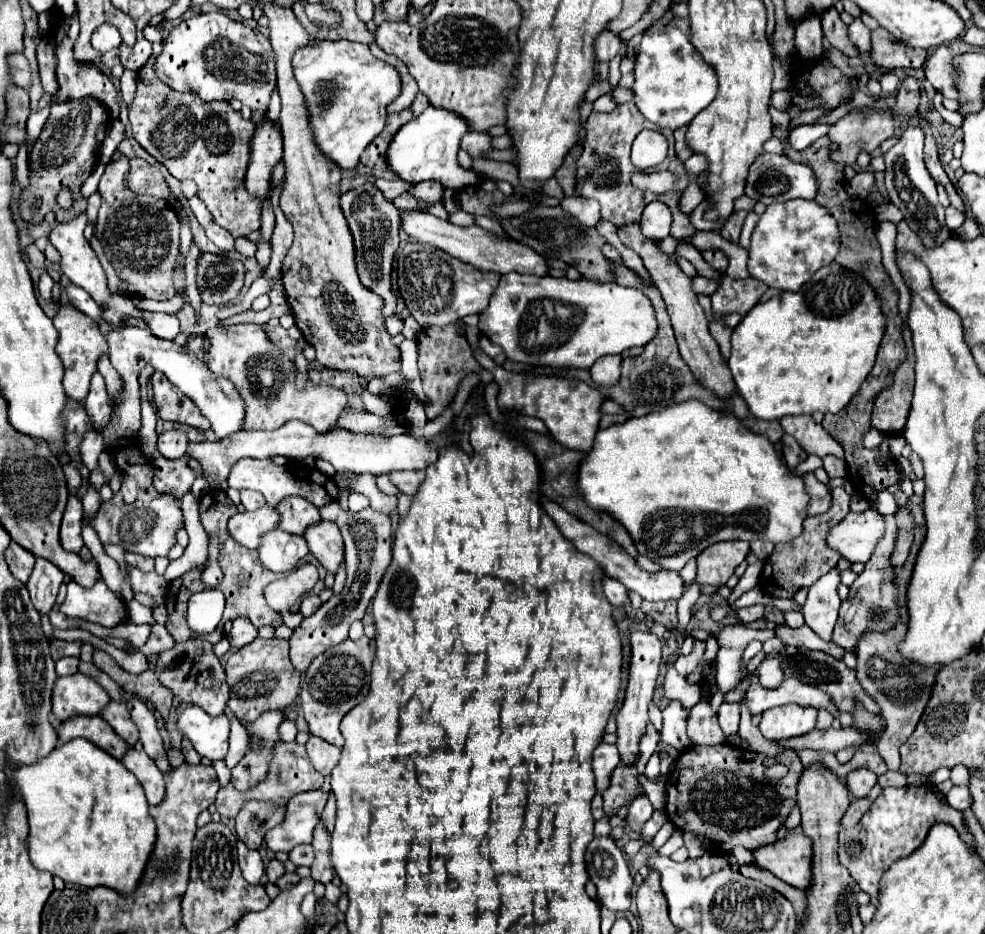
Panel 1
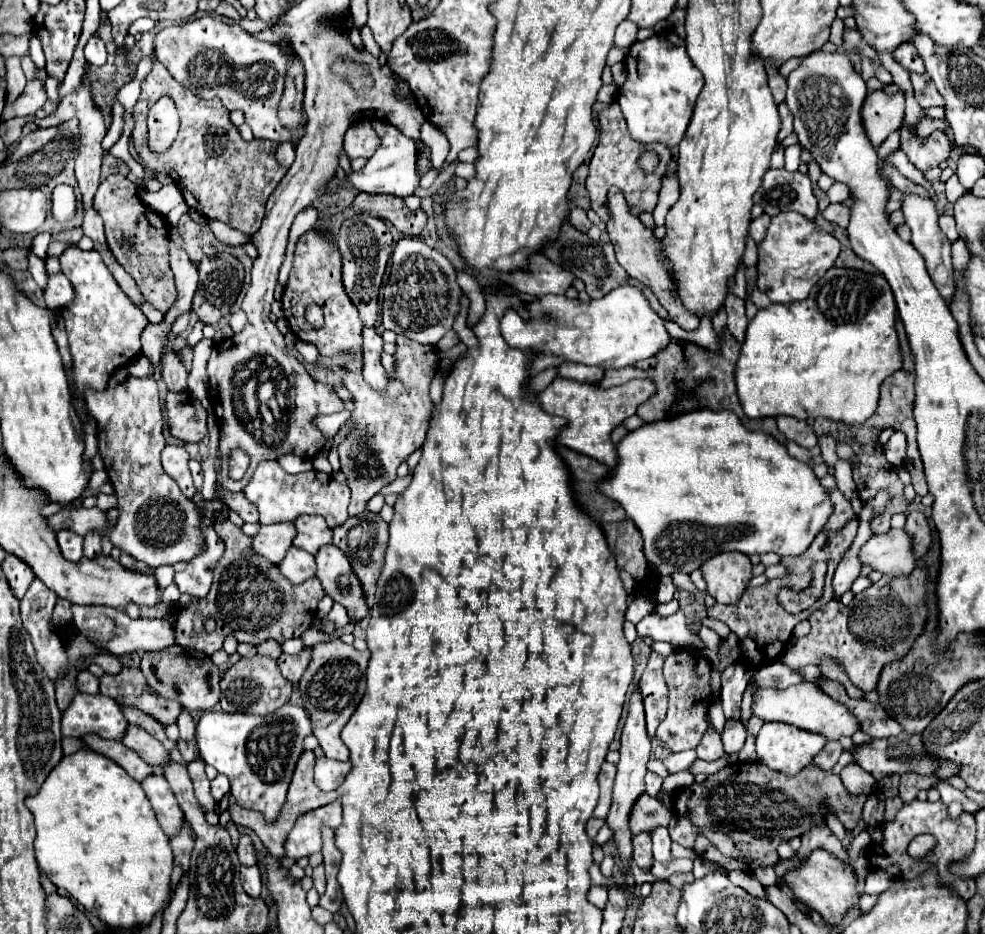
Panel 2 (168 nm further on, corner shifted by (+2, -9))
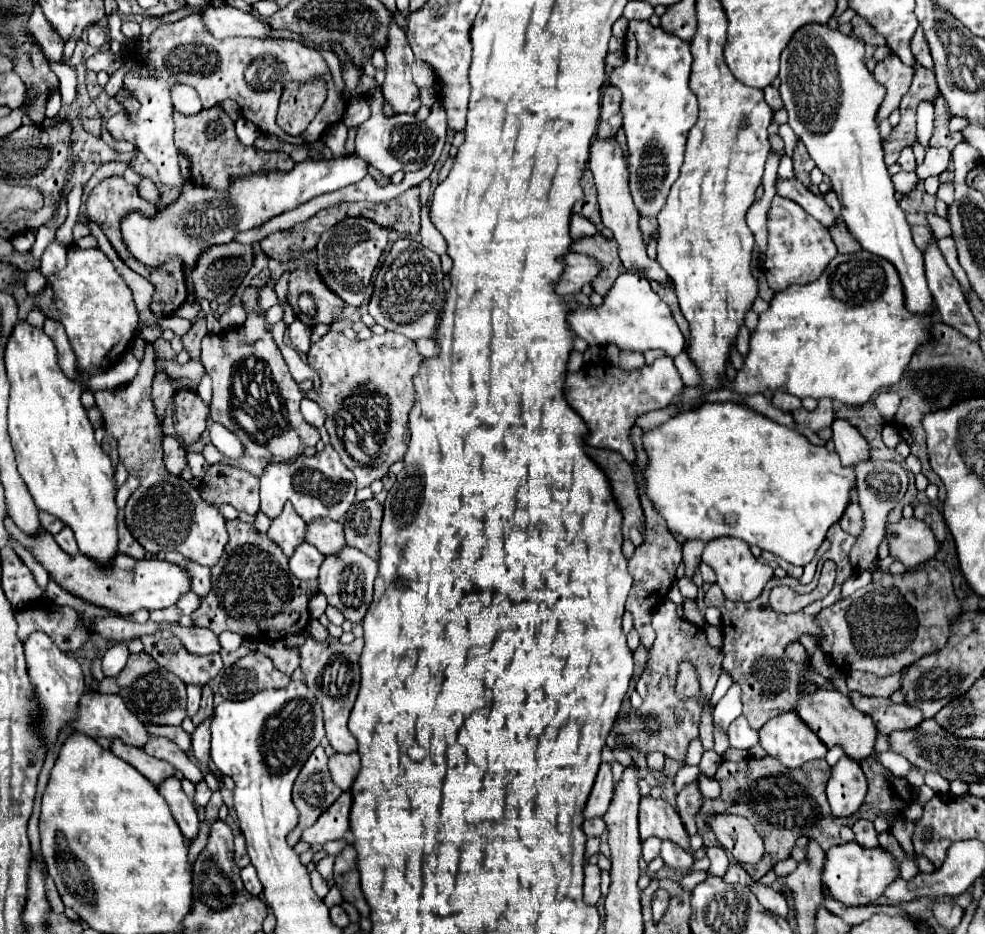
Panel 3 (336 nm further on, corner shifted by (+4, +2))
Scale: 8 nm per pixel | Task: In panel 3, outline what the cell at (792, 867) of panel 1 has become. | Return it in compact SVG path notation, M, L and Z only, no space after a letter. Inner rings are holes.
M843 843L835 845L825 853L823 865L823 893L825 897L835 897L835 901L843 901L843 905L869 905L879 899L885 887L899 877L895 867L895 859L881 847L863 849L859 843Z

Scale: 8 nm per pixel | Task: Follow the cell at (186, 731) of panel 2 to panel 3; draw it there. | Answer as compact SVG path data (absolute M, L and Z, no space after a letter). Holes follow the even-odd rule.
M189 685L187 687L187 717L193 717L197 713L199 701L201 701L201 687Z

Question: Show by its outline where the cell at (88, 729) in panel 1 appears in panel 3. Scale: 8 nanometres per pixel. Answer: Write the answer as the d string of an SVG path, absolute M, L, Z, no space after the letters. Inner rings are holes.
M111 741L111 751L133 765L141 775L145 775L153 785L159 785L163 779L175 775L175 767L167 761L155 759L147 755L143 749L135 749L133 745L123 745L123 741Z

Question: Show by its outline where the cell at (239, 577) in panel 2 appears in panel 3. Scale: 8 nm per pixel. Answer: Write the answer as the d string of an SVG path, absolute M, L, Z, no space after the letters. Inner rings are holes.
M239 519L227 521L227 533L229 533L227 549L223 551L223 557L217 561L217 565L211 567L211 593L207 597L201 597L199 609L191 615L193 625L207 627L215 635L221 635L223 631L233 631L253 639L281 639L287 633L305 629L309 623L307 603L309 595L317 593L317 579L315 583L297 579L289 571L287 557L283 555L279 545L275 545L265 533L259 533L253 525L247 525Z

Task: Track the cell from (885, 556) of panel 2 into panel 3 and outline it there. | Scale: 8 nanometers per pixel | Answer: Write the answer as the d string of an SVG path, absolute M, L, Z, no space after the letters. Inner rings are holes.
M917 517L901 519L895 525L889 523L885 529L885 539L889 543L889 555L903 563L907 569L927 561L939 549L939 543L933 537L929 525Z

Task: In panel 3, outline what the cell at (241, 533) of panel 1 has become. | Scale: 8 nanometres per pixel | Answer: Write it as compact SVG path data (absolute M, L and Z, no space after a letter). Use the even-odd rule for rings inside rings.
M287 503L281 511L279 517L271 521L271 527L267 529L267 537L281 545L283 553L291 557L293 549L303 543L303 533L305 533L305 521L293 511L291 503Z

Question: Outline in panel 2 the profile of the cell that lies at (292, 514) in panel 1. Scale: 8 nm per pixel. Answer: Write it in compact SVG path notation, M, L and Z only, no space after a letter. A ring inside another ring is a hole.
M303 516L295 522L297 540L293 540L295 548L307 550L309 554L317 554L321 546L333 542L333 530L325 524L321 516Z

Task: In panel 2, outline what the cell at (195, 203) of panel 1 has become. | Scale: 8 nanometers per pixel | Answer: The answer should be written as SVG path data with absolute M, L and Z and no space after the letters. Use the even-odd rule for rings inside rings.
M173 182L163 184L159 192L151 192L151 190L141 192L139 198L141 198L143 204L157 210L159 214L167 214L171 208L175 208L177 204L181 204L184 200L183 194L179 192L179 188Z

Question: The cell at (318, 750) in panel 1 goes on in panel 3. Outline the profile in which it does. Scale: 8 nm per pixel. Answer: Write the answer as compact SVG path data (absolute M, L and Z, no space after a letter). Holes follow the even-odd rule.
M335 753L329 757L327 767L331 773L331 781L335 781L335 785L339 785L343 791L347 791L355 779L355 775L359 773L361 759L359 759L359 753Z

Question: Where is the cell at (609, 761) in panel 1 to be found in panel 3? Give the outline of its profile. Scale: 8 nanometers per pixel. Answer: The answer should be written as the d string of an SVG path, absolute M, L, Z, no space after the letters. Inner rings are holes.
M603 763L599 767L593 791L591 791L587 807L585 807L585 819L605 815L605 811L609 807L609 801L613 797L613 785L615 785L615 781L613 781L613 775L611 775L611 765Z

